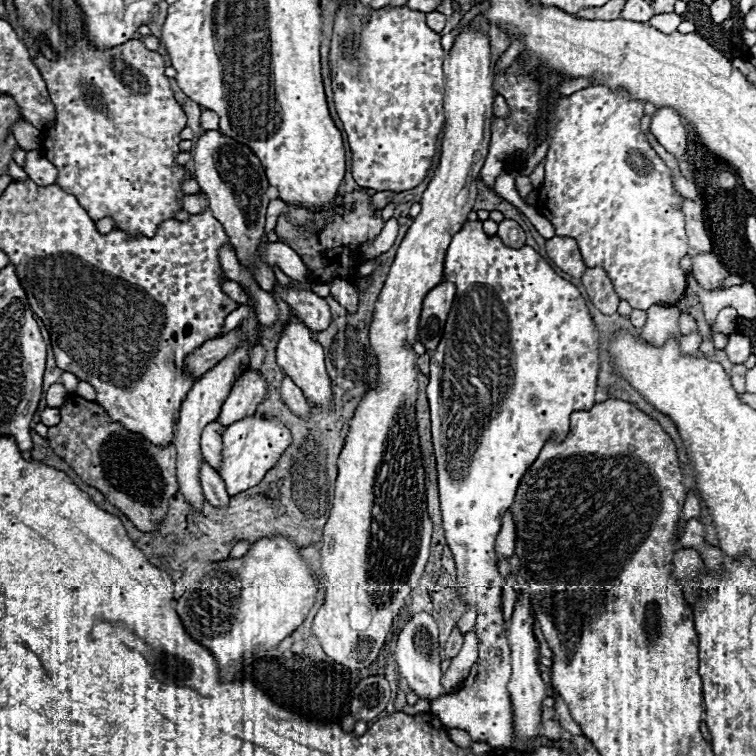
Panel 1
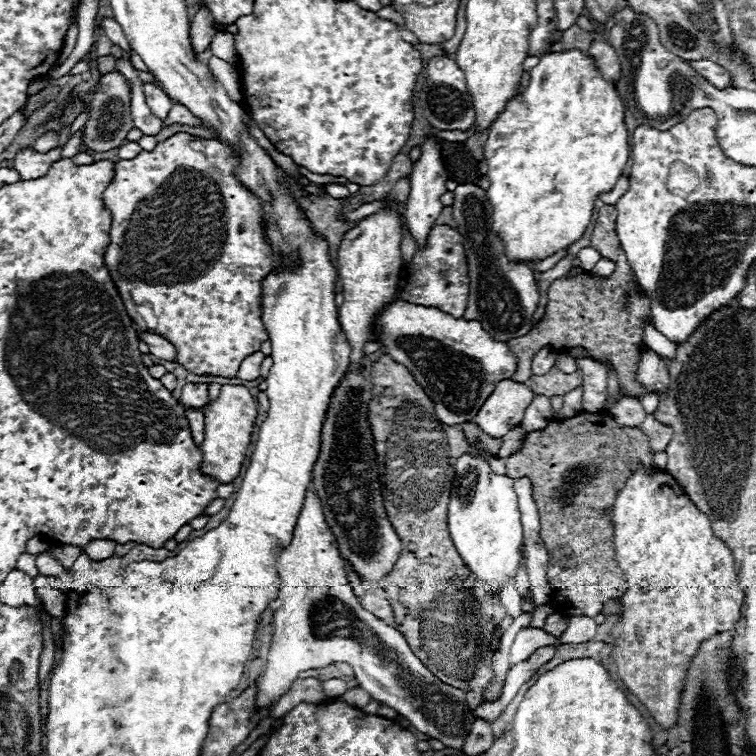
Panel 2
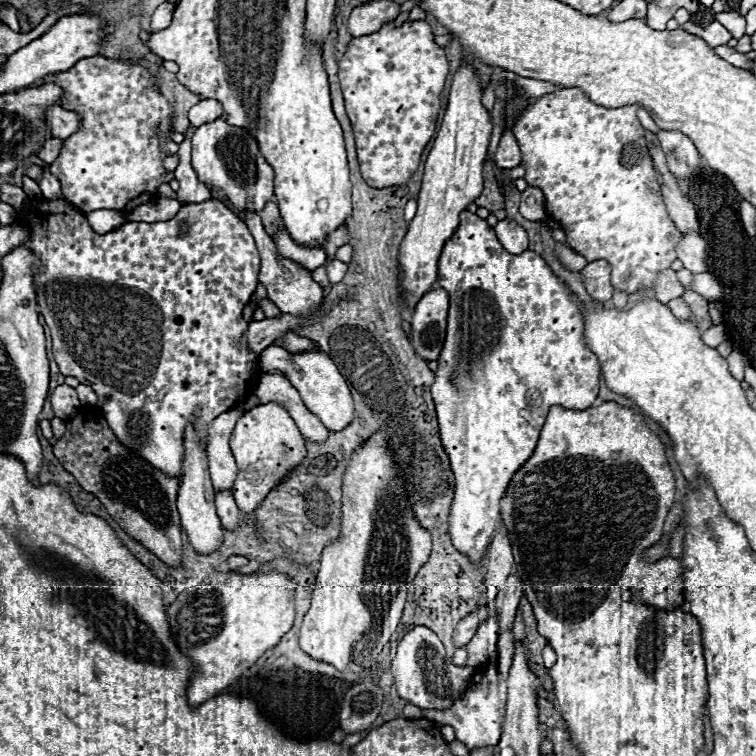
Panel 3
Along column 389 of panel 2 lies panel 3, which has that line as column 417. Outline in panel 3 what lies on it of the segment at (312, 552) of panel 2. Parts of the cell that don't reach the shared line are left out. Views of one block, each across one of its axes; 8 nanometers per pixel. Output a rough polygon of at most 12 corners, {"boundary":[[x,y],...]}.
{"boundary":[[424,624],[392,660],[400,698],[444,710],[472,668],[444,666],[444,646]]}

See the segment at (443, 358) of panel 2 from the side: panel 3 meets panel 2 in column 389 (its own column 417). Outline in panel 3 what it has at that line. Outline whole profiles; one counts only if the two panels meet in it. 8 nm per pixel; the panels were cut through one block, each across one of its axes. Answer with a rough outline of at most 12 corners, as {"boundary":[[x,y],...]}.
{"boundary":[[430,290],[412,314],[412,346],[436,360],[446,334],[448,292]]}

